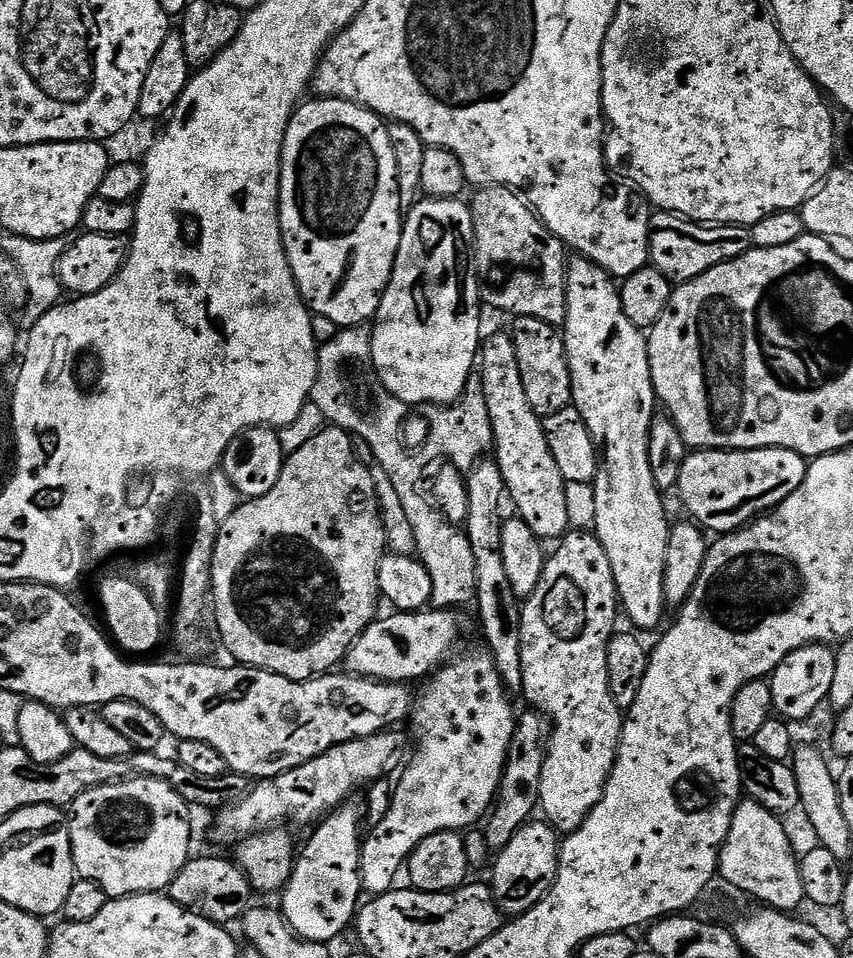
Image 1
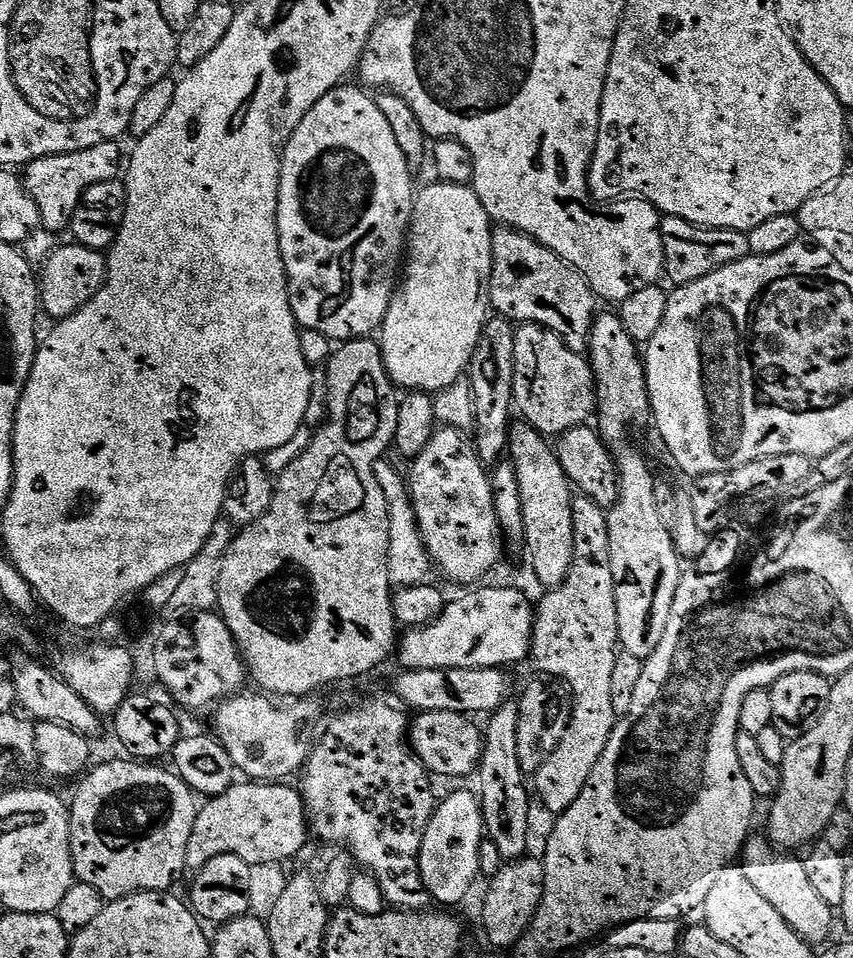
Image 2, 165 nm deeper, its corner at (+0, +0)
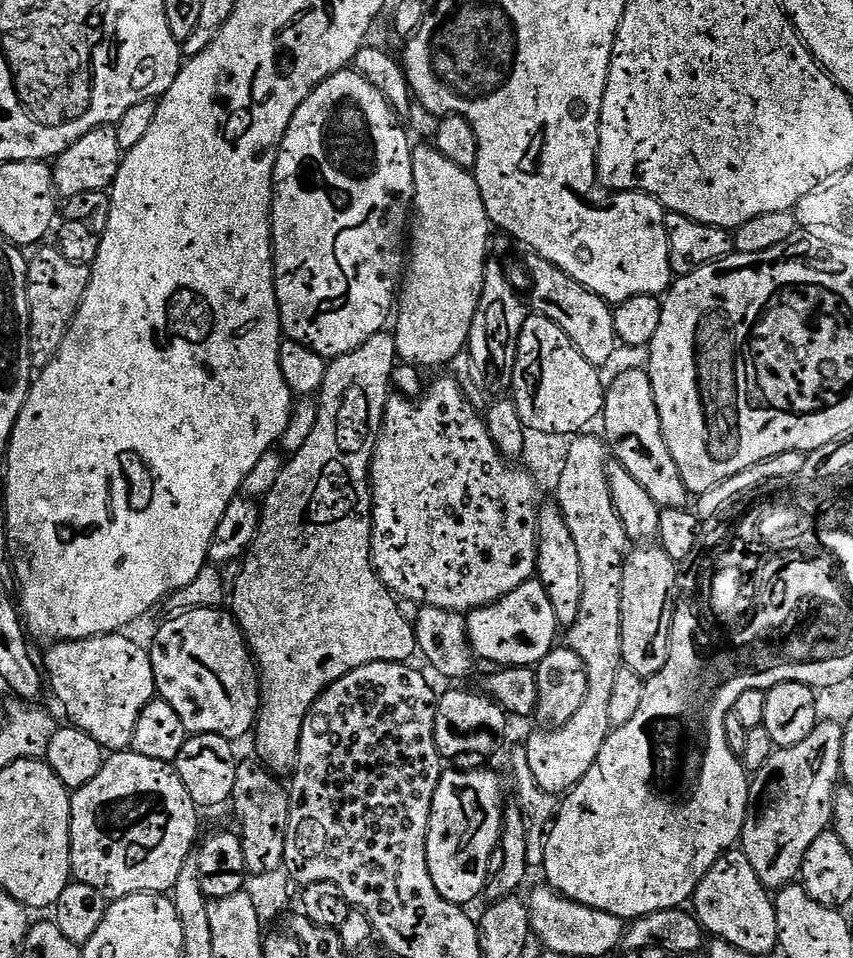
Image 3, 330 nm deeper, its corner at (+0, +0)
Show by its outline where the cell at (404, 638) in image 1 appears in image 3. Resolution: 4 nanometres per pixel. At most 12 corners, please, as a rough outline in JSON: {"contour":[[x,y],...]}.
{"contour":[[539,579],[467,613],[492,666],[532,668],[562,625]]}

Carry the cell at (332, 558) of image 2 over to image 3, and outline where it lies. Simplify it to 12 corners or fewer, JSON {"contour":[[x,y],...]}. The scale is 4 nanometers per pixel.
{"contour":[[391,331],[335,357],[230,588],[255,759],[416,629],[372,564]]}

